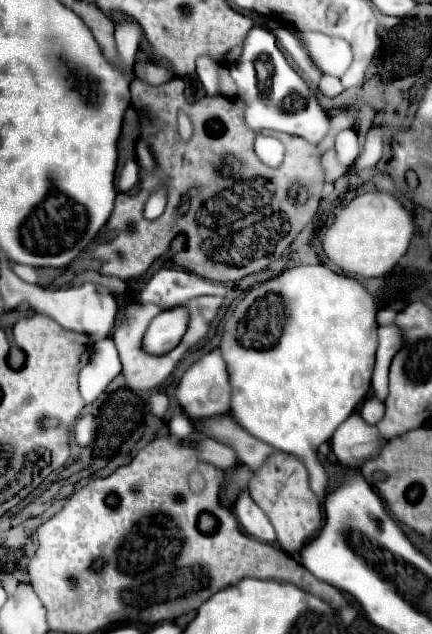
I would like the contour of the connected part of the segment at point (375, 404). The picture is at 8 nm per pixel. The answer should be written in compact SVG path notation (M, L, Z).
M366 398L366 402L360 407L360 416L366 424L378 424L384 416L384 404L378 398Z

